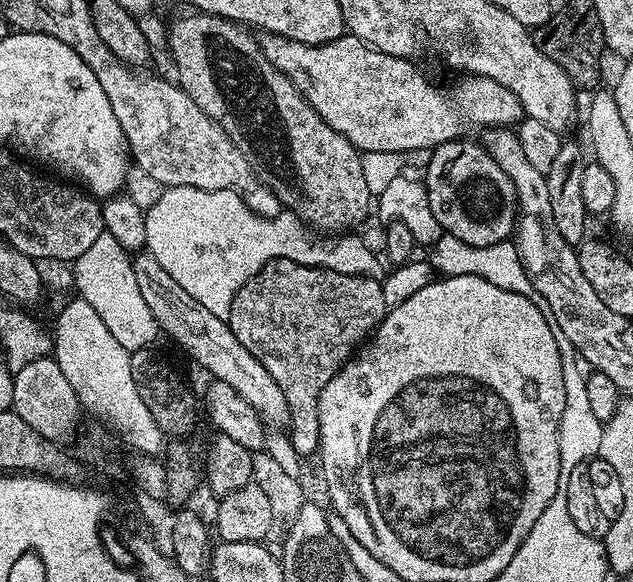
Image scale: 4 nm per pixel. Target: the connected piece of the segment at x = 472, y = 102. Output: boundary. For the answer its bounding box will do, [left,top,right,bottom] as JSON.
[257,32,525,152]

